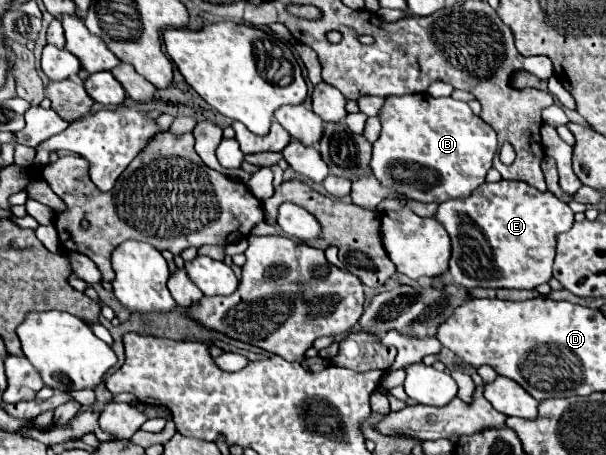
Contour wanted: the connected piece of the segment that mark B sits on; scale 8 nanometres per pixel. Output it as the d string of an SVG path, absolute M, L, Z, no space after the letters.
M408 94L408 96L388 96L386 98L386 104L382 106L382 112L380 112L380 122L382 122L382 132L380 132L380 138L374 142L374 150L372 150L372 160L370 160L370 168L374 172L374 176L388 188L394 188L398 192L404 192L406 196L418 200L418 202L436 202L436 204L442 204L450 198L464 198L464 196L470 196L486 178L486 172L492 168L492 158L498 150L498 142L496 142L496 132L486 124L482 122L480 116L476 116L470 106L466 102L458 102L454 98L432 98L430 94Z

